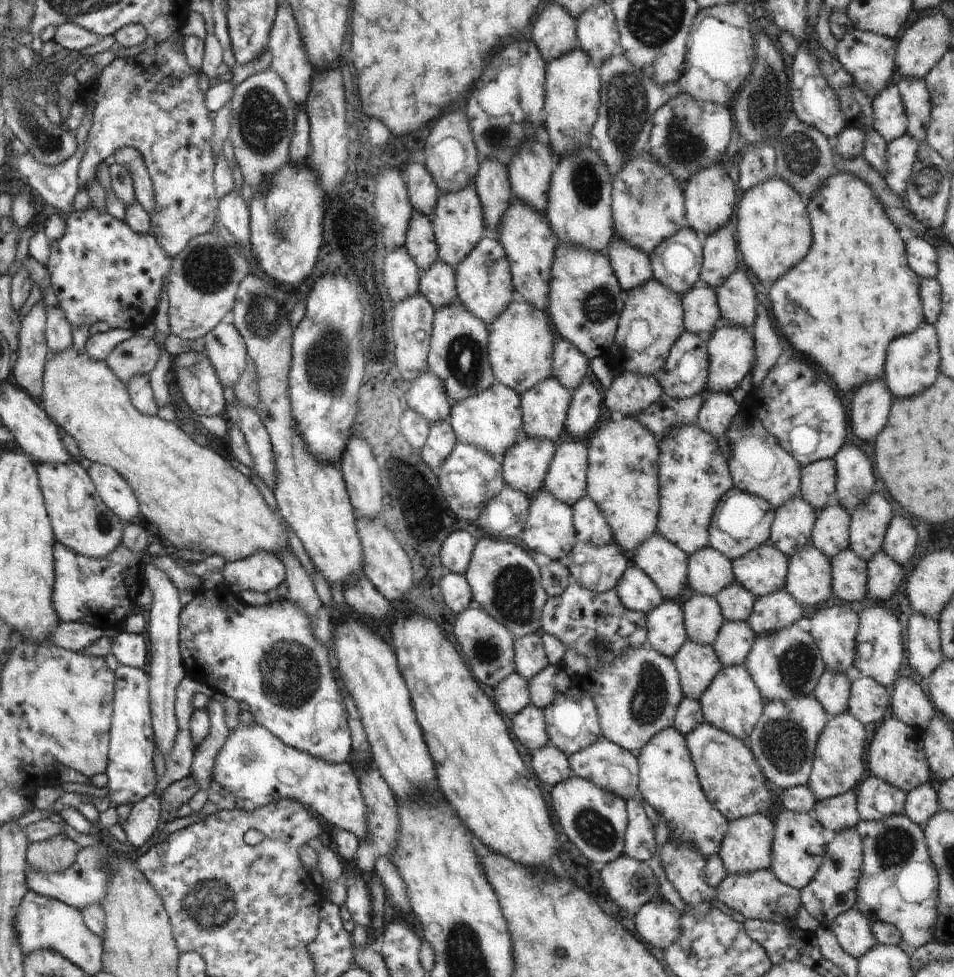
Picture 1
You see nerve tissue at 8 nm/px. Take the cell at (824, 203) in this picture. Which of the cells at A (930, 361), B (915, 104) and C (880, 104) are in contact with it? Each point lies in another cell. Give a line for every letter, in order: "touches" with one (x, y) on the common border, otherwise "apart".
A: touches (890, 342)
B: apart
C: apart

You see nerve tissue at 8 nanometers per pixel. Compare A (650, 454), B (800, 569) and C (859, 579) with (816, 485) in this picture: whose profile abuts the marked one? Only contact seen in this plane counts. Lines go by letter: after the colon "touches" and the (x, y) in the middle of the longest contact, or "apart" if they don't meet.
A: apart
B: apart
C: apart

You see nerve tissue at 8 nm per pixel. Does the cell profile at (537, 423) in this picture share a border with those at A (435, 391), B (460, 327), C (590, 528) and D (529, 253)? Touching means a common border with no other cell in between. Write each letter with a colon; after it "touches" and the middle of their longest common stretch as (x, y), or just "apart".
A: apart
B: apart
C: apart
D: apart

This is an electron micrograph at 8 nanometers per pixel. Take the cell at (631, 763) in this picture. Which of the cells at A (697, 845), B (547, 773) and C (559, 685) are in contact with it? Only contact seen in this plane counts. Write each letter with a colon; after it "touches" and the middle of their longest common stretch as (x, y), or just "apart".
A: touches (637, 771)
B: touches (569, 766)
C: apart

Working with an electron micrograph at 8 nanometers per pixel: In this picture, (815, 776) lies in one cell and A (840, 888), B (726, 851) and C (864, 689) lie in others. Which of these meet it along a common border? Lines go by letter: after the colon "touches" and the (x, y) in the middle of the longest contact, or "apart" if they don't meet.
A: apart
B: apart
C: touches (854, 717)

